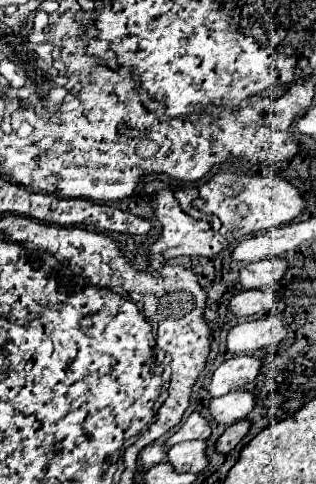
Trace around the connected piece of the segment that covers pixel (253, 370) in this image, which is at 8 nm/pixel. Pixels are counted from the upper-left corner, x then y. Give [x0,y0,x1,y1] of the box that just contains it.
[207,356,261,396]

